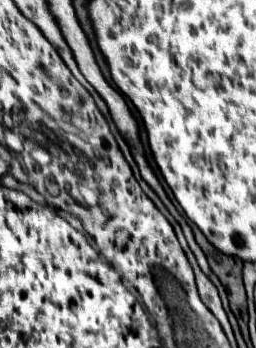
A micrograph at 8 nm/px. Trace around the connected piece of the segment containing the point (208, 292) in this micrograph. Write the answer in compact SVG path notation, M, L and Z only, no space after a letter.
M194 265L194 275L196 275L196 285L198 285L198 295L202 299L202 303L212 309L214 317L220 321L220 325L226 329L226 331L232 331L230 329L230 323L228 323L228 317L222 309L222 303L220 303L220 297L218 297L218 291L216 287L212 285L212 281L198 269L198 265Z

